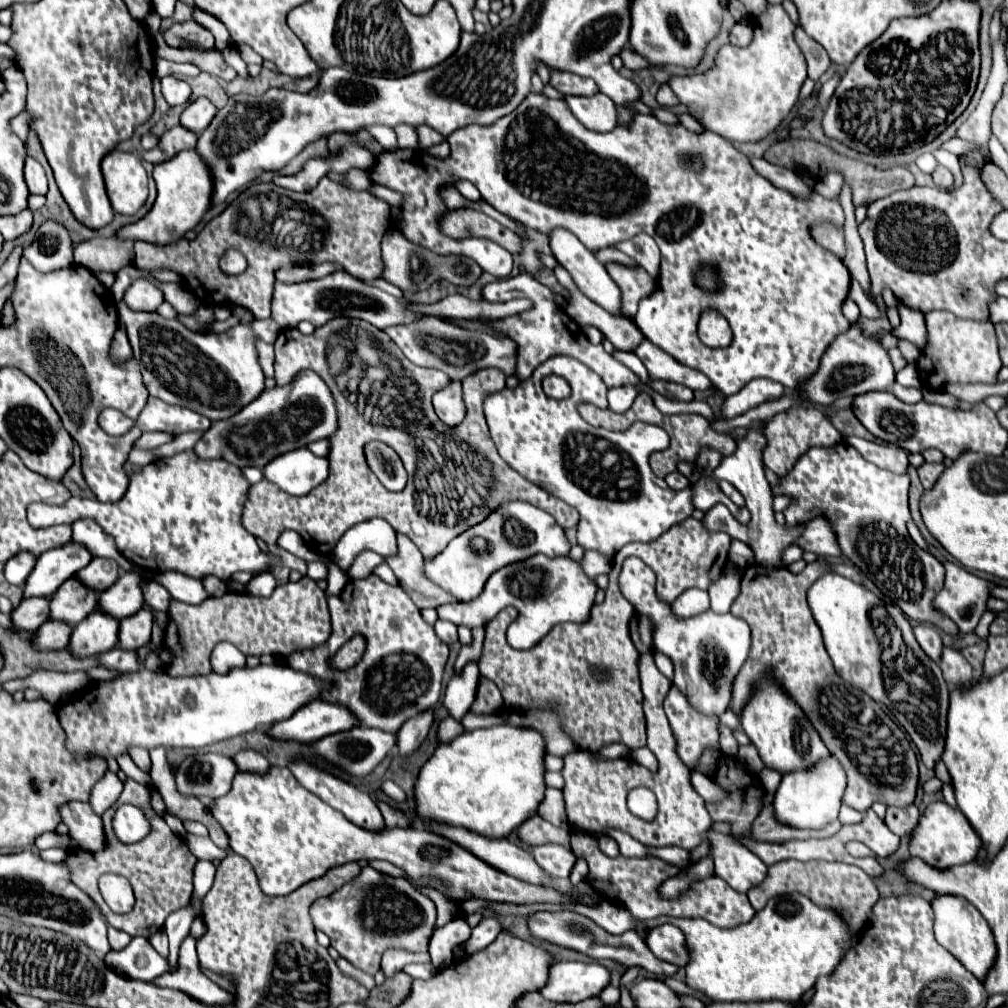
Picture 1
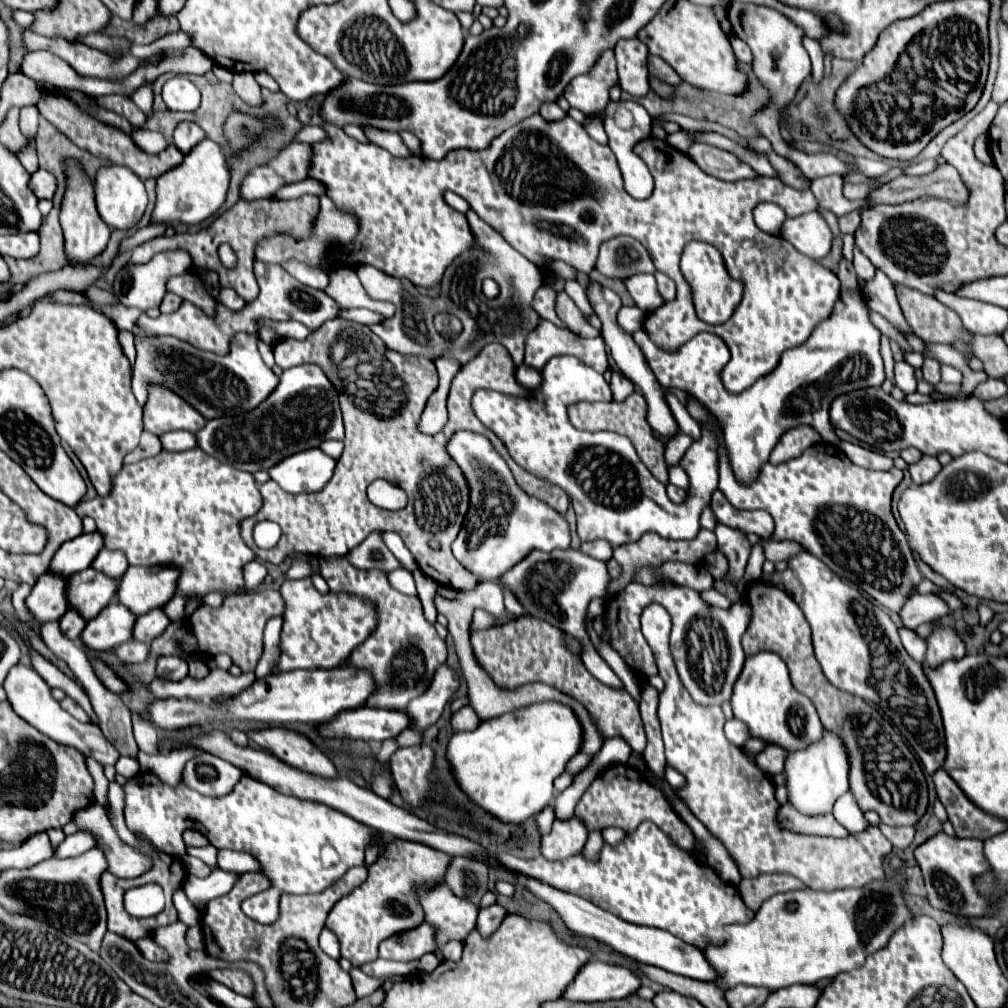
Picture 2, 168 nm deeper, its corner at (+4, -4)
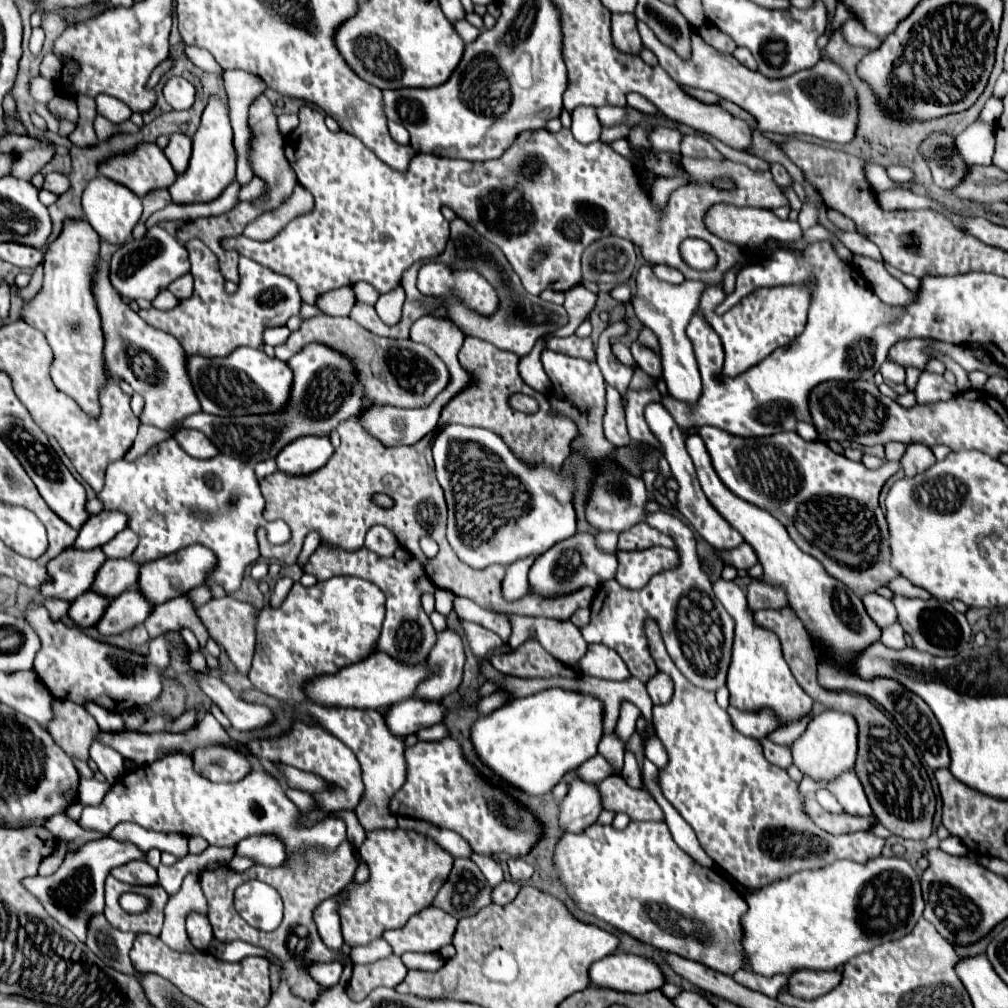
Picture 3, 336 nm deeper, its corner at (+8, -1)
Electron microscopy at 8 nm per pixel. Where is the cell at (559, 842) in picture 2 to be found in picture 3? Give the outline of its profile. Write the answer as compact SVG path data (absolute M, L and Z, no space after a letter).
M575 778L561 802L561 826L565 832L583 832L603 810L597 784Z

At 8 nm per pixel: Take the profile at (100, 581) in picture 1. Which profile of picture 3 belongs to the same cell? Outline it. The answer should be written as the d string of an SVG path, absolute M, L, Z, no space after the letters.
M125 528L113 540L103 544L101 548L107 554L107 558L131 558L137 544L139 544L139 536L131 528Z

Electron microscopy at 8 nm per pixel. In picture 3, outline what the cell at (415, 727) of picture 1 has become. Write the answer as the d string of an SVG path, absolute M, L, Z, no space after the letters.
M445 628L437 634L437 644L433 646L429 654L429 664L435 670L427 682L421 682L417 688L417 698L425 700L443 700L447 694L451 694L463 676L463 664L465 664L465 646L461 636Z

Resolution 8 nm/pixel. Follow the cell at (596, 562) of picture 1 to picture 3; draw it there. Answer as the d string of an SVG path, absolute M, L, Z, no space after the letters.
M653 546L647 550L635 550L635 552L617 552L619 558L619 568L617 568L617 582L623 584L625 588L639 590L647 580L667 568L675 568L677 564L677 552L663 548L663 546Z

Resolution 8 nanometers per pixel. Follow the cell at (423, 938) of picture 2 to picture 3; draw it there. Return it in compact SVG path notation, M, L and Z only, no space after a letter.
M425 908L411 916L411 920L399 930L387 930L383 938L391 944L395 954L405 952L439 952L451 944L457 928L457 918L439 908Z

